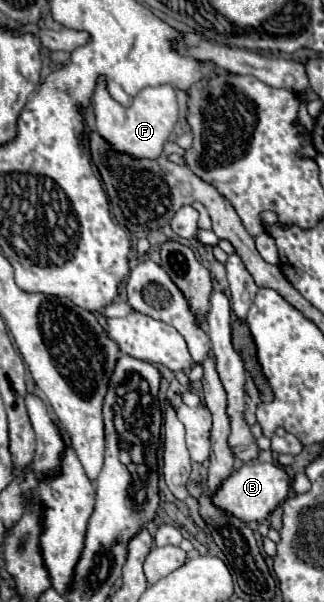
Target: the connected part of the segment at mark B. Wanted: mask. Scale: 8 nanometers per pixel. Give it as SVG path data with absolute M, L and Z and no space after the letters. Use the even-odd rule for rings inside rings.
M249 462L249 464L243 464L233 474L229 474L225 480L221 480L219 488L211 496L211 502L221 512L233 514L235 518L239 518L243 522L261 522L271 514L273 508L277 508L287 498L289 488L291 488L289 478L279 464Z

